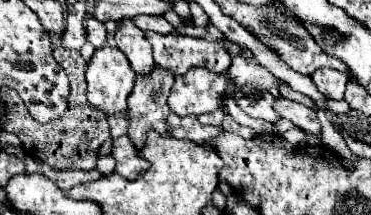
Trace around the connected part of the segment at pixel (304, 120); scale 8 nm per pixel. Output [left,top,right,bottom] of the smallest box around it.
[275,99,321,139]

